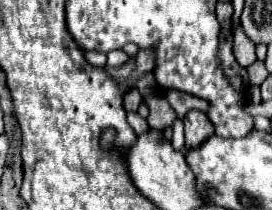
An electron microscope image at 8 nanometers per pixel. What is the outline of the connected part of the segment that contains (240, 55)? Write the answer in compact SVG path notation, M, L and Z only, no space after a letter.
M243 28L233 30L233 56L241 68L249 68L255 62L255 44L243 34Z

